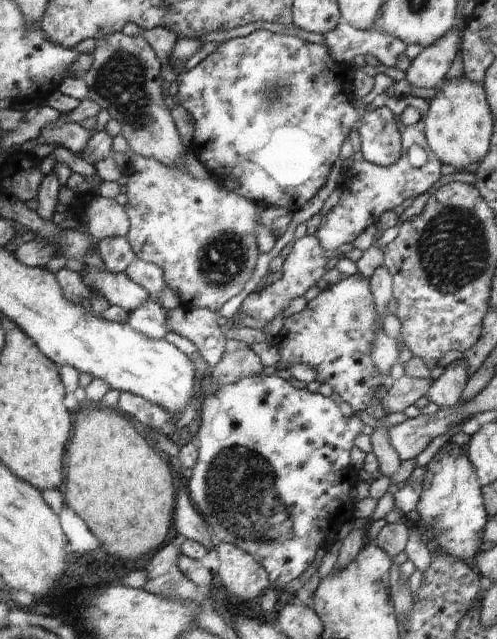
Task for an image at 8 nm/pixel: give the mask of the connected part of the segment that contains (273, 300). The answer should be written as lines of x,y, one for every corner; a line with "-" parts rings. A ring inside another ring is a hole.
306,234
303,238
295,241
292,252
287,257
283,265
283,276
280,280
269,284
267,289
263,291
253,291
244,300
243,317
239,319
239,323
243,327
252,327
253,329
265,329
269,323
273,323
277,319
277,315
285,309
291,307
291,303
299,297
303,297
311,287
317,287
319,280
325,275
325,263
323,255
325,249
319,243
319,235

